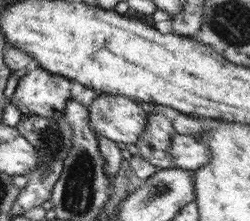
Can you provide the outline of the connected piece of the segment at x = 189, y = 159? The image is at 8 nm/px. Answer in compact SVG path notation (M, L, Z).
M175 134L169 149L171 168L187 170L191 173L209 162L209 148L196 136Z

